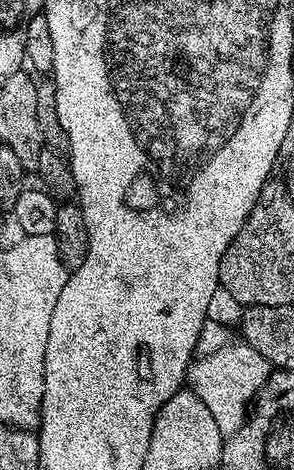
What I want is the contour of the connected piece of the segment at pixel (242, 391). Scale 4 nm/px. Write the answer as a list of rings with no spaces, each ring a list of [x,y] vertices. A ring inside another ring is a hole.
[[[232,340],[218,351],[202,354],[189,363],[187,386],[195,396],[199,396],[199,400],[203,400],[204,406],[211,411],[222,439],[226,439],[239,432],[270,373],[269,362],[259,356],[255,348],[251,348],[243,340]]]

